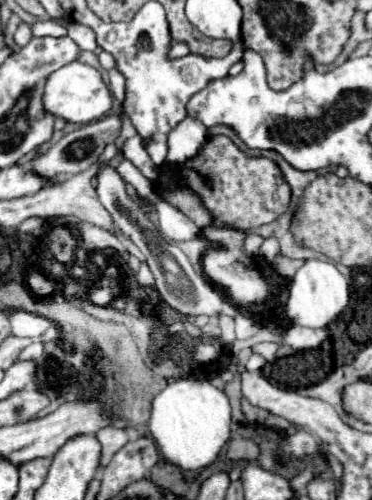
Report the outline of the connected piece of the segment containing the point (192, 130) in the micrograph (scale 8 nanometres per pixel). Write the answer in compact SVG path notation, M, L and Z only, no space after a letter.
M186 117L182 123L178 123L170 135L168 135L168 157L166 157L166 165L174 163L174 165L182 165L184 161L192 159L202 143L206 141L206 127L194 119L194 117Z

